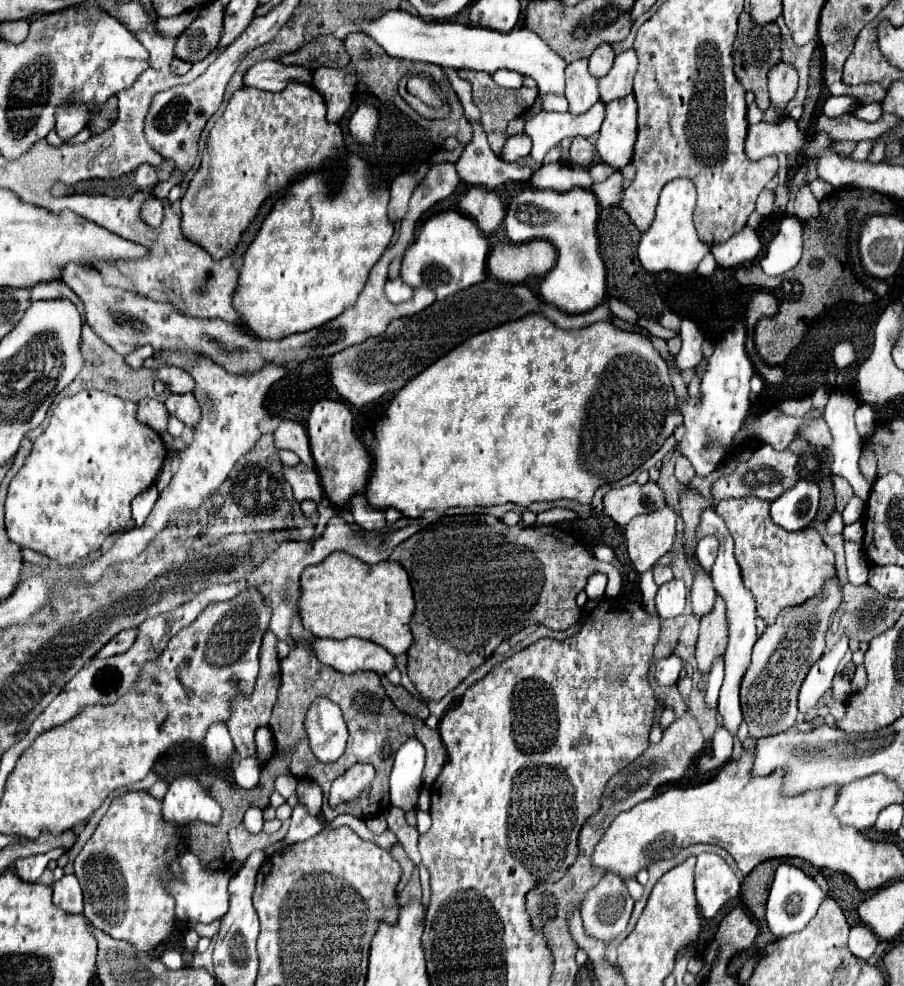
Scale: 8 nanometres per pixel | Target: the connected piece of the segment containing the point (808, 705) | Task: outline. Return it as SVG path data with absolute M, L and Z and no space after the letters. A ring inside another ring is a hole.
M843 637L831 651L823 653L823 657L809 669L809 673L801 685L801 691L799 691L799 711L801 713L809 713L815 707L815 703L819 701L819 697L831 687L835 669L847 649L849 649L847 637Z

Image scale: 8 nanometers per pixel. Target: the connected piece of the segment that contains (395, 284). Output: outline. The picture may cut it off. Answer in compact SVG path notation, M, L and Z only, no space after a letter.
M393 279L393 281L387 281L385 283L385 295L391 303L405 303L413 297L413 289L405 283L401 283L401 279Z

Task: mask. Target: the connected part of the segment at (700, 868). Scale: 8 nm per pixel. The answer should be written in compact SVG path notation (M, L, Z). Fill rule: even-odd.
M711 853L697 857L695 867L695 895L703 917L713 919L717 911L739 893L739 879L731 867Z

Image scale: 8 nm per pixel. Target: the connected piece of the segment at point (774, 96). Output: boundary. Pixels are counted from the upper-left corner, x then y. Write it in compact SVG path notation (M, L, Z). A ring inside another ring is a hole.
M779 61L767 73L767 81L769 81L771 103L783 107L787 101L793 99L797 91L797 69L791 63Z

